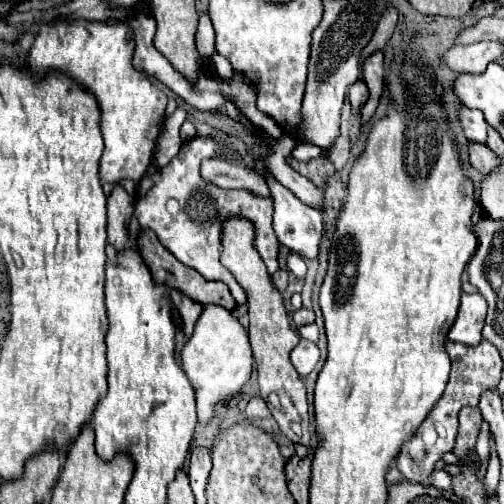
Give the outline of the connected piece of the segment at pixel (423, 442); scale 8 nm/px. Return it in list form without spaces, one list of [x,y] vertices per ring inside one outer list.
[[[482,340],[478,346],[464,346],[464,344],[458,344],[458,342],[446,342],[444,348],[446,348],[446,352],[452,360],[452,372],[450,372],[446,392],[436,402],[436,406],[432,408],[428,418],[422,422],[416,436],[402,446],[402,450],[398,454],[398,460],[396,460],[396,466],[404,474],[406,480],[426,482],[426,478],[432,474],[434,462],[438,462],[442,454],[452,452],[452,448],[454,448],[460,408],[462,406],[478,406],[480,394],[484,390],[496,388],[498,382],[500,382],[502,358],[500,358],[496,346],[490,344],[488,340]]]

